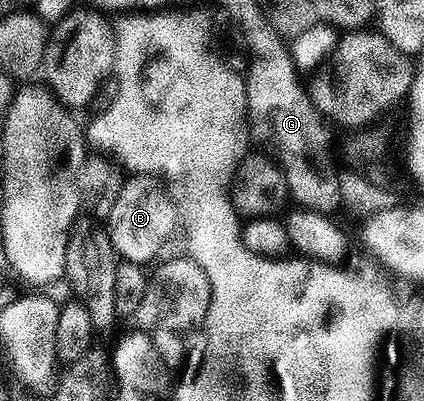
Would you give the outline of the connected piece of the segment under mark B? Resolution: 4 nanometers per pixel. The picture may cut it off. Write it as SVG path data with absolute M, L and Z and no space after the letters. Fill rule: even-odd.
M129 174L125 178L121 187L121 192L115 198L114 207L106 218L106 230L112 248L116 251L117 256L126 263L138 263L148 265L148 262L163 249L168 241L168 237L178 229L178 215L176 219L176 207L172 204L170 196L164 192L164 187L160 184L161 180L154 175Z

